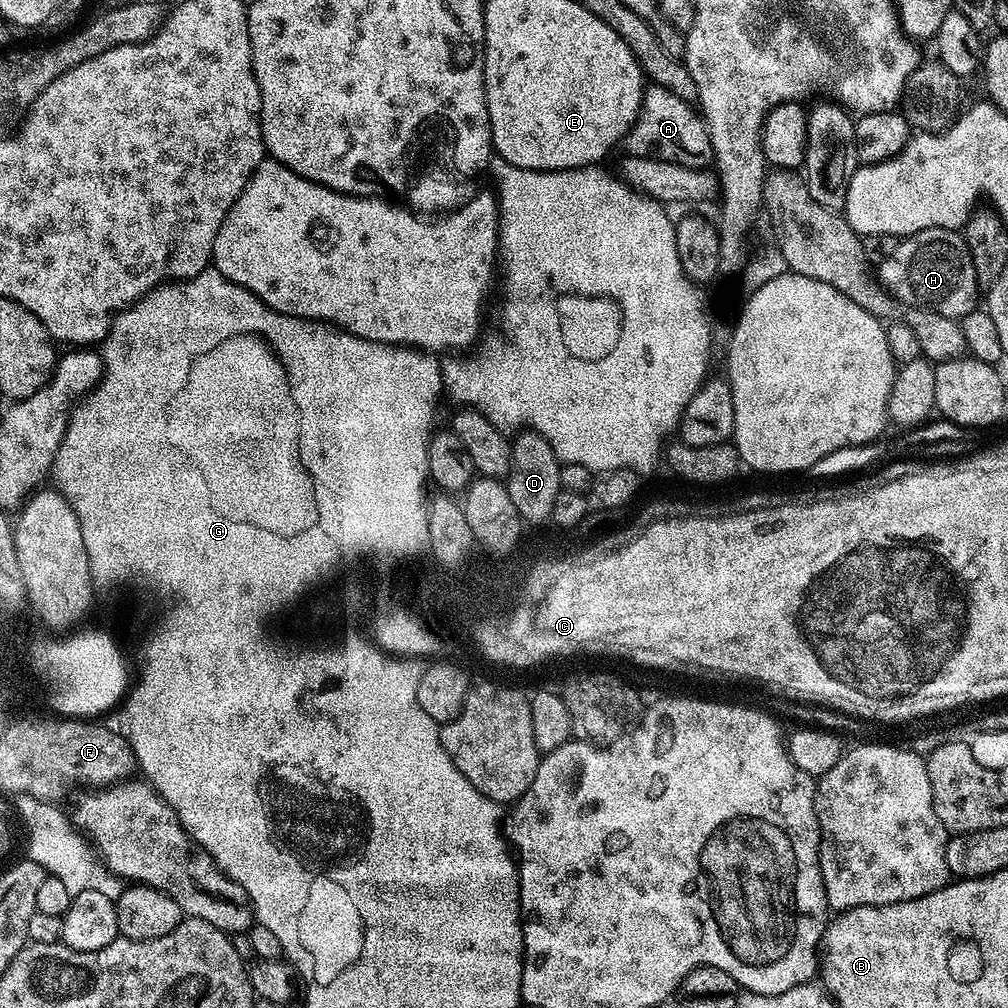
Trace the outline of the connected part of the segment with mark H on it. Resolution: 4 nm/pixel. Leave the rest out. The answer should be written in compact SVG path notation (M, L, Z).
M931 228L903 237L898 250L878 265L878 272L878 279L886 291L904 304L929 308L953 318L962 318L967 312L977 311L978 285L974 262L970 262L970 250L959 231Z

